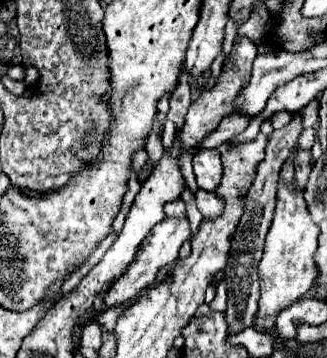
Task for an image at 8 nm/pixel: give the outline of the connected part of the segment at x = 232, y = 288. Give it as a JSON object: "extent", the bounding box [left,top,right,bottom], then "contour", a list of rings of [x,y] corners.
{"extent":[224,113,302,333],"contour":[[[296,113],[284,129],[274,131],[270,135],[270,141],[268,141],[268,147],[266,147],[266,157],[260,163],[258,173],[256,173],[256,181],[254,181],[254,185],[252,185],[252,189],[248,191],[248,197],[246,197],[244,215],[242,215],[236,231],[230,235],[230,251],[228,251],[228,263],[226,263],[226,269],[224,269],[224,279],[226,279],[226,285],[228,285],[226,319],[228,319],[228,325],[232,327],[232,333],[238,333],[244,327],[254,323],[254,317],[256,317],[256,311],[258,311],[258,299],[260,299],[258,263],[260,263],[260,255],[262,255],[264,235],[268,233],[268,227],[272,223],[278,175],[280,175],[280,169],[282,169],[284,161],[288,159],[292,149],[298,145],[300,133],[302,133],[302,117]]]}

